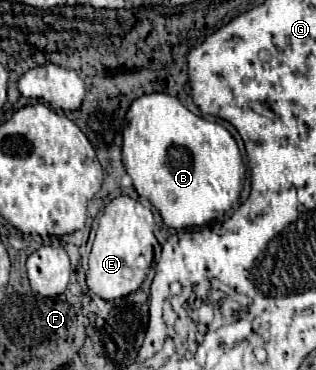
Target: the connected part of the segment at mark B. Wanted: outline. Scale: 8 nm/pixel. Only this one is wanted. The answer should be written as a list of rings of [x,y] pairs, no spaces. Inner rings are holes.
[[[151,93],[135,99],[127,111],[127,125],[123,129],[123,167],[133,179],[133,187],[141,199],[149,199],[161,213],[163,223],[173,229],[199,227],[207,221],[221,219],[243,189],[245,165],[241,161],[239,147],[231,133],[199,115],[193,115],[177,97],[167,93]]]

